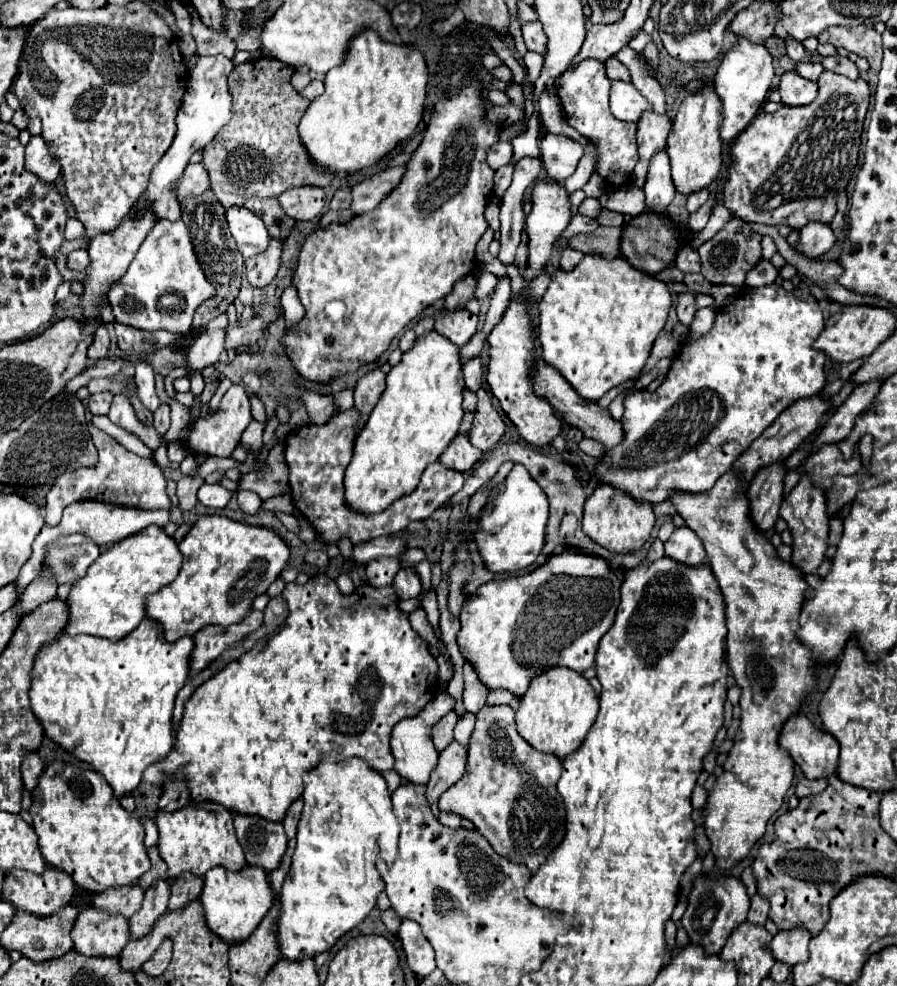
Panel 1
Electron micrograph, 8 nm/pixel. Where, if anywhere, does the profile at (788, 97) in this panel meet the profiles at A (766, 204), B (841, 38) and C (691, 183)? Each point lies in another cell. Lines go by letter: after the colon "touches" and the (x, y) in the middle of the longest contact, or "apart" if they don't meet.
A: touches (809, 102)
B: apart
C: apart

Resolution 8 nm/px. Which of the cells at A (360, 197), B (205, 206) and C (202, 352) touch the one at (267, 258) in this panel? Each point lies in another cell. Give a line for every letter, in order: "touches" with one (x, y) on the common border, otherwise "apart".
A: apart
B: touches (244, 267)
C: apart

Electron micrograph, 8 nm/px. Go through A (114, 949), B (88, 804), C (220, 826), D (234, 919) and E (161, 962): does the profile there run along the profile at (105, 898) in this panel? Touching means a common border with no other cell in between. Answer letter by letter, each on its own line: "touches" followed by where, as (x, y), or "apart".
A: touches (110, 911)
B: touches (115, 886)
C: apart
D: apart
E: apart

